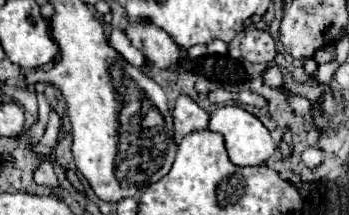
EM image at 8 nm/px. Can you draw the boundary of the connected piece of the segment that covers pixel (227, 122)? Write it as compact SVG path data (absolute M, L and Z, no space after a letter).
M225 104L225 106L219 106L215 112L211 112L209 130L223 134L229 158L237 166L259 166L263 162L267 162L273 156L273 152L277 150L269 130L265 128L265 124L255 114L243 110L237 104Z

